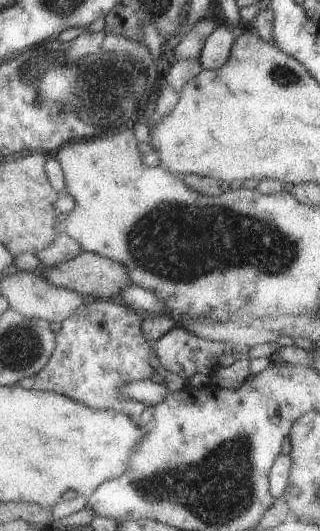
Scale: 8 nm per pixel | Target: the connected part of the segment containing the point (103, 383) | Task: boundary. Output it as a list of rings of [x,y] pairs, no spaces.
[[[90,298],[87,302],[87,305],[61,323],[50,362],[36,375],[21,379],[18,385],[24,389],[53,391],[71,397],[93,409],[113,409],[120,413],[127,413],[133,420],[139,418],[148,405],[133,399],[124,399],[118,390],[125,383],[137,379],[149,379],[155,374],[157,362],[152,358],[155,350],[142,331],[145,315],[117,299]]]

